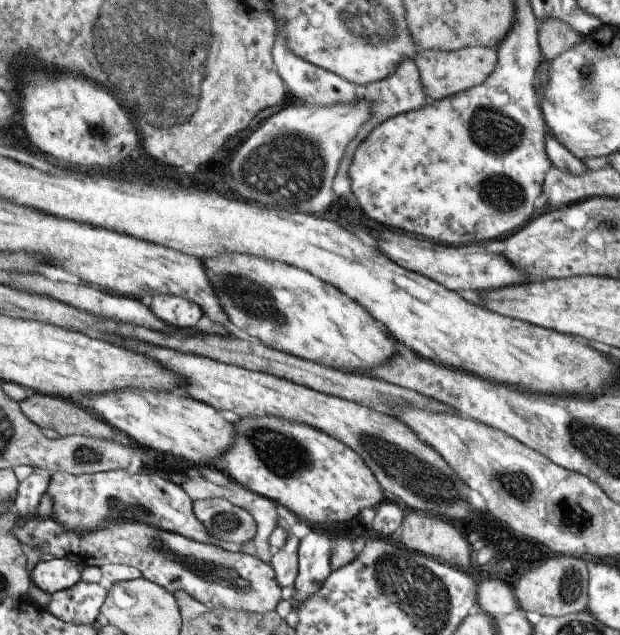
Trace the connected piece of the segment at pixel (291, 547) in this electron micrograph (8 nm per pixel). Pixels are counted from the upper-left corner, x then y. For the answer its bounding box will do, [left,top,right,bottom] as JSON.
[269,517,299,587]

